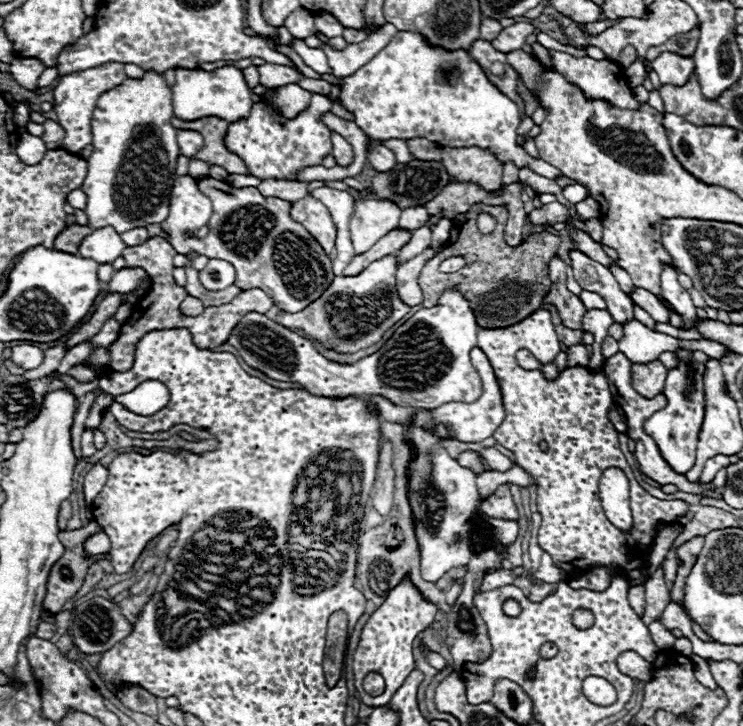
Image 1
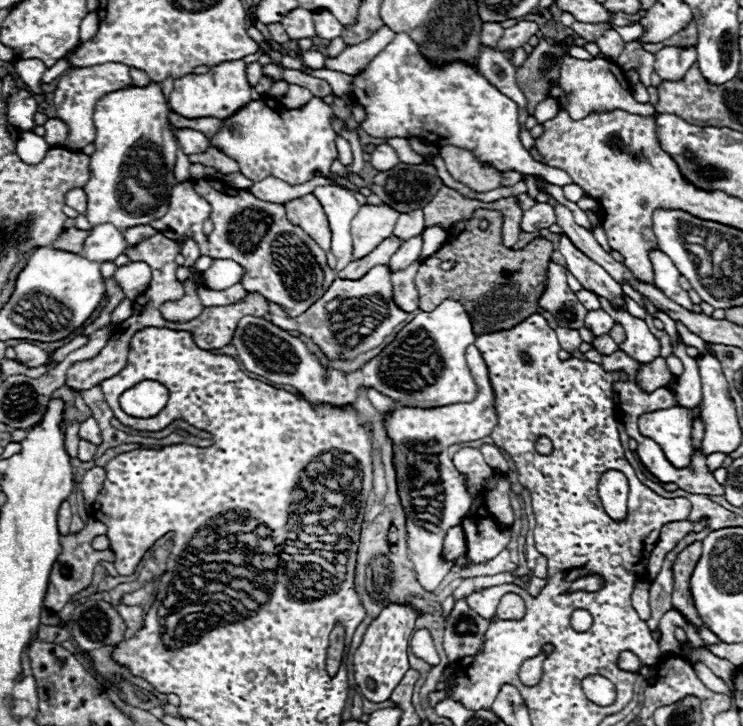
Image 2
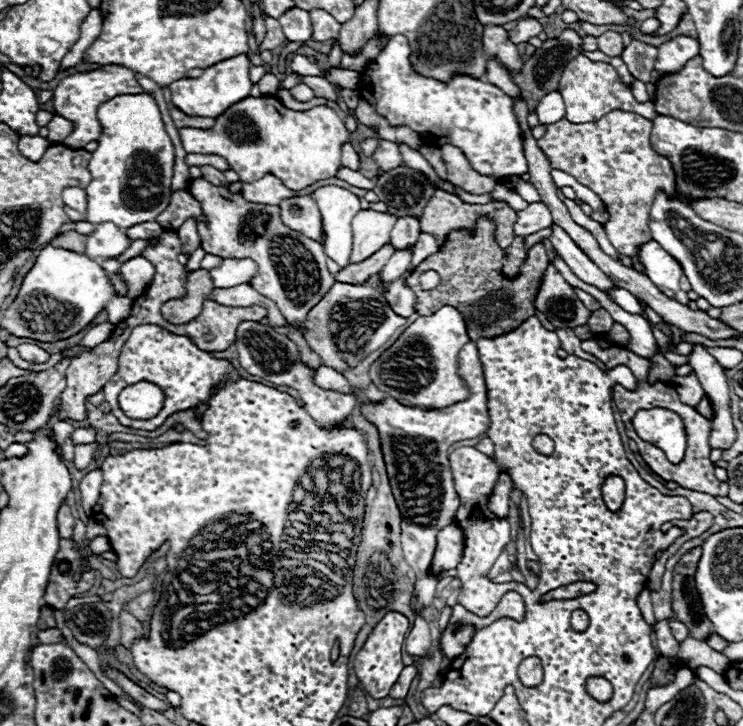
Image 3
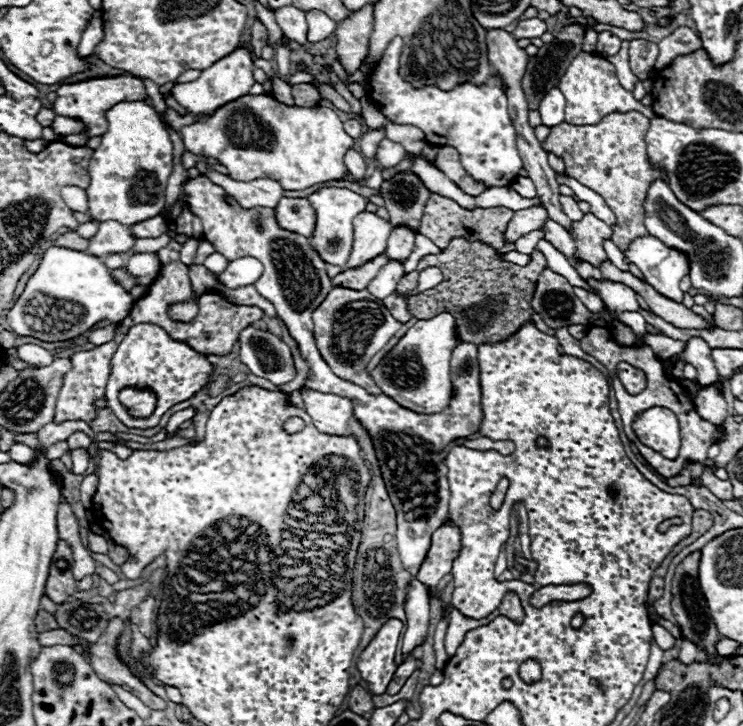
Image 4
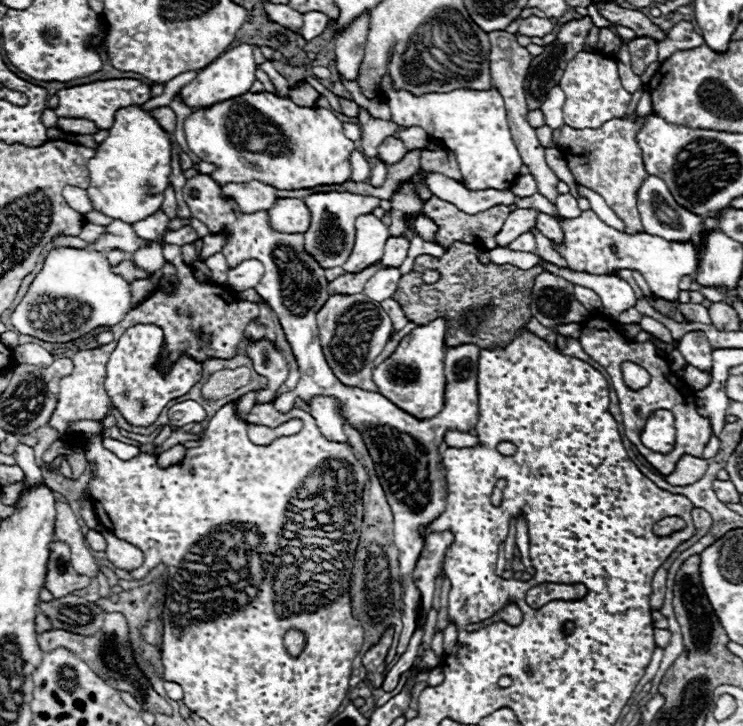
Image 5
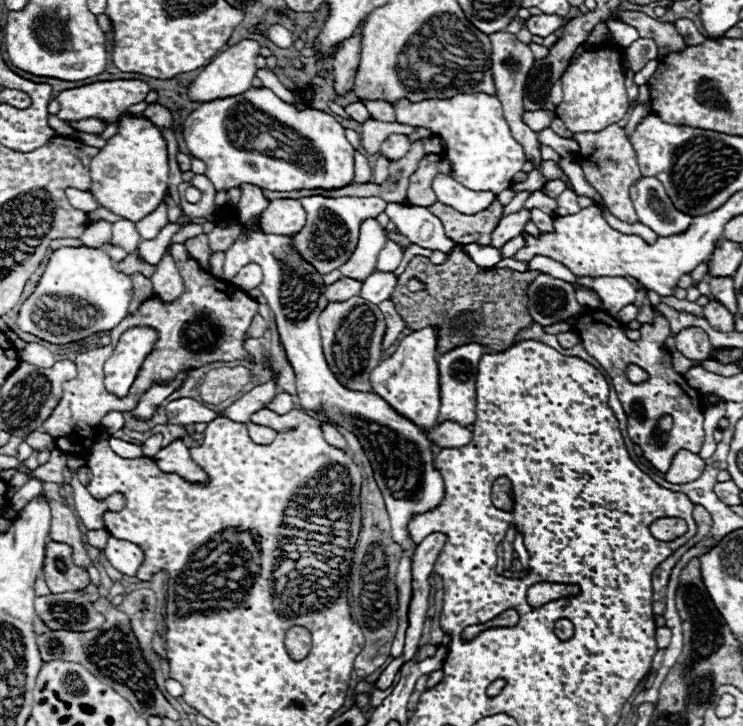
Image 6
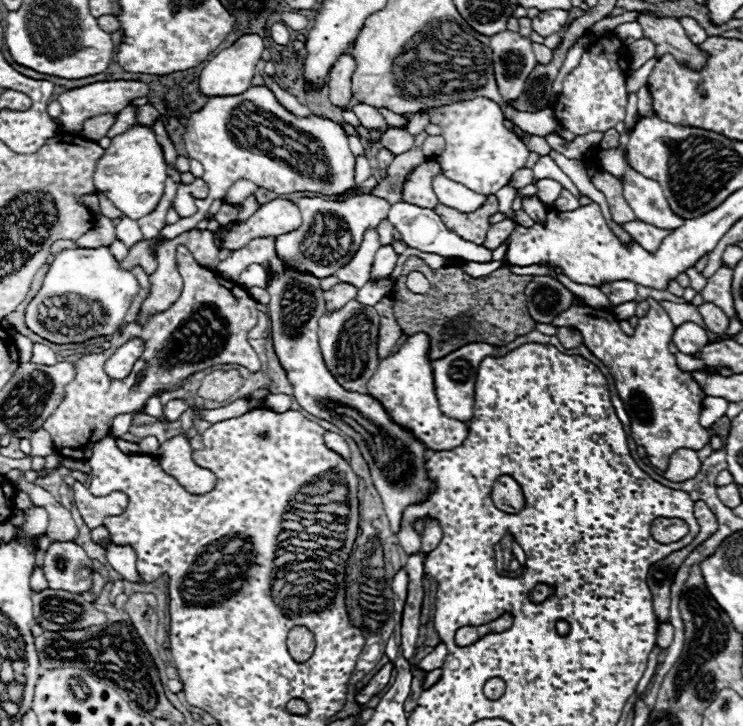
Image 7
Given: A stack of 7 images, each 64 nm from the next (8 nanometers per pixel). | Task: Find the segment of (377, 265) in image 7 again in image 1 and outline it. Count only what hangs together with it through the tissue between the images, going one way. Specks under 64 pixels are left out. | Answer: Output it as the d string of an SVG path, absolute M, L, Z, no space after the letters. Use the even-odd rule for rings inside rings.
M416 206L416 208L404 208L398 226L406 230L416 230L428 220L428 210L426 206Z

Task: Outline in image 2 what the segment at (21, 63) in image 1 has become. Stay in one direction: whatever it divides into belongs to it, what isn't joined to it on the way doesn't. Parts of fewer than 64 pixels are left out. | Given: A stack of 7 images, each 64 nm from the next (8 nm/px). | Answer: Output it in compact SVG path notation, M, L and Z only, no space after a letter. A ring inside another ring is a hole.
M14 60L14 72L33 94L43 93L40 83L44 70L46 66L40 60Z

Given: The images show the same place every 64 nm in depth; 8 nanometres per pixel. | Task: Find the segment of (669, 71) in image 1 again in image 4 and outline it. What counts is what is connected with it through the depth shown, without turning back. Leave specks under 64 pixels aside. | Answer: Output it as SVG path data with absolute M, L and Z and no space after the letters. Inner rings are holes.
M682 26L682 28L674 30L668 38L658 42L658 48L660 48L660 56L658 56L656 64L654 64L656 70L668 68L668 64L672 64L672 60L676 56L686 56L686 54L692 54L692 52L700 50L702 42L700 42L696 32Z

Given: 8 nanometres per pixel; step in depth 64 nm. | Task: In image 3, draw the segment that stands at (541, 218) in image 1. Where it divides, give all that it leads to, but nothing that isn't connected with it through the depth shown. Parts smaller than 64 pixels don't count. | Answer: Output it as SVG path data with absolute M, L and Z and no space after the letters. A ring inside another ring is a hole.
M532 202L528 208L518 212L516 220L516 236L530 236L538 230L544 230L552 224L552 214L546 204L542 202Z

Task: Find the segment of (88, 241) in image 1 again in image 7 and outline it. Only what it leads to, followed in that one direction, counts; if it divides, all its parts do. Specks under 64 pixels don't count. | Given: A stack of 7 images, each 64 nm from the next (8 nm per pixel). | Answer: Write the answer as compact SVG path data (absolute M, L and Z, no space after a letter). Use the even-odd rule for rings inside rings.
M124 216L124 218L116 224L116 240L124 242L128 248L132 248L136 242L140 242L140 240L142 240L142 232L140 232L136 220Z

